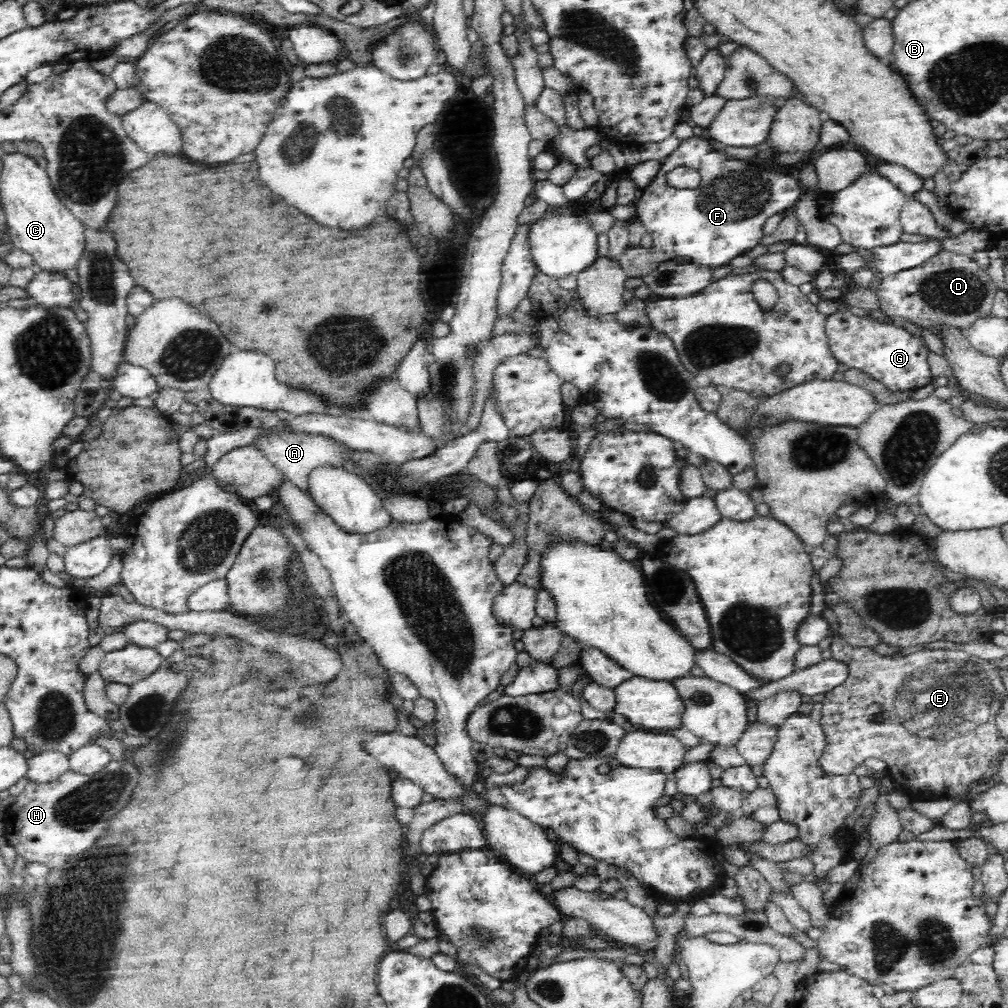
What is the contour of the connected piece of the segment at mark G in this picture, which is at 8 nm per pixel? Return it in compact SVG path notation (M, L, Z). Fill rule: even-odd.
M836 311L827 316L826 335L830 350L840 364L865 372L894 392L912 392L931 384L930 349L922 338L916 338L904 327L885 324L869 316L857 316L849 311Z

